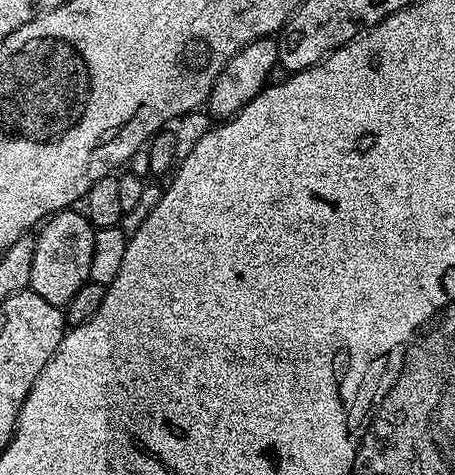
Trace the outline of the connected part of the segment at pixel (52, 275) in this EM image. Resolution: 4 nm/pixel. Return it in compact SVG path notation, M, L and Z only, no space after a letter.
M80 210L58 212L43 221L34 239L34 262L30 266L31 291L51 304L68 304L70 298L74 298L74 294L78 294L78 290L89 283L90 258L94 254L94 229L91 222Z

